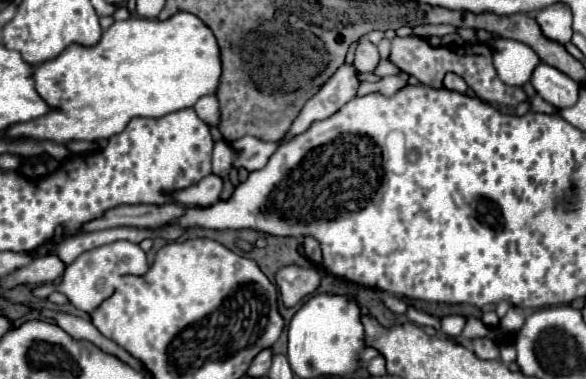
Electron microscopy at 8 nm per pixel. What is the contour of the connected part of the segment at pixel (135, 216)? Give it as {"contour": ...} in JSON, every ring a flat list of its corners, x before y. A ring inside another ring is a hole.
{"contour":[[136,204,136,206,122,206,106,212,106,216,92,220,90,224,84,224,82,232,94,232,94,230,106,230,114,226,134,226,142,228,142,224,166,224,166,220,174,220,174,216,182,216,186,208,182,204,166,204,166,208,154,208,146,204]]}

